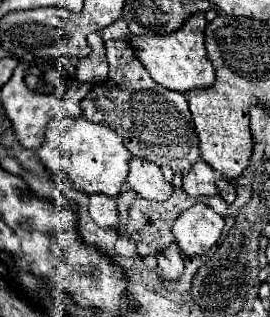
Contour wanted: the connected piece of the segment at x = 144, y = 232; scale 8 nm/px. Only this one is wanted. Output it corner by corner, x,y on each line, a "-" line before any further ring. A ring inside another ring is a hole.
175,189
173,195
167,201
163,201
163,203
161,201
149,201
145,197
139,197
135,191
123,191
115,201
117,201
117,211
119,211
119,225
117,225
119,227
119,233
123,237
131,239
137,245
137,255
141,255
141,257
145,257
145,255
157,255
161,249
169,247
173,243
173,233
171,233
173,221
185,209
193,207
195,203
206,203
211,209
215,209
221,217
225,217
227,211
229,211
229,203
221,195
199,199
189,197
183,189

